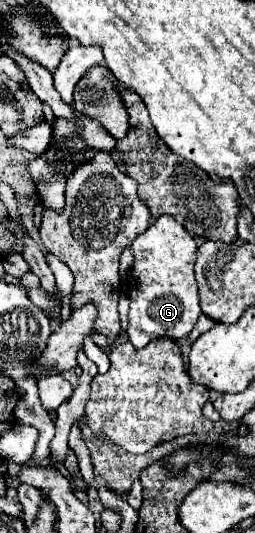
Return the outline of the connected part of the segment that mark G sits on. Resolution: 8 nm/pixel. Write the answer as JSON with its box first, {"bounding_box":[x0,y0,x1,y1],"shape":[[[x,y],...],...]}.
{"bounding_box":[126,215,202,347],"shape":[[[160,215],[132,243],[134,269],[130,271],[130,323],[126,335],[134,347],[146,347],[156,337],[182,339],[202,315],[194,281],[196,239],[170,215]]]}

